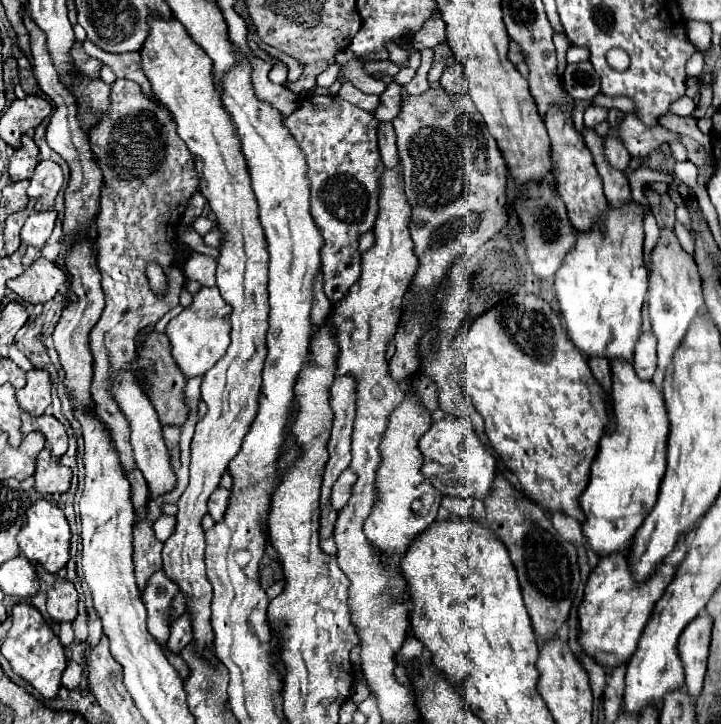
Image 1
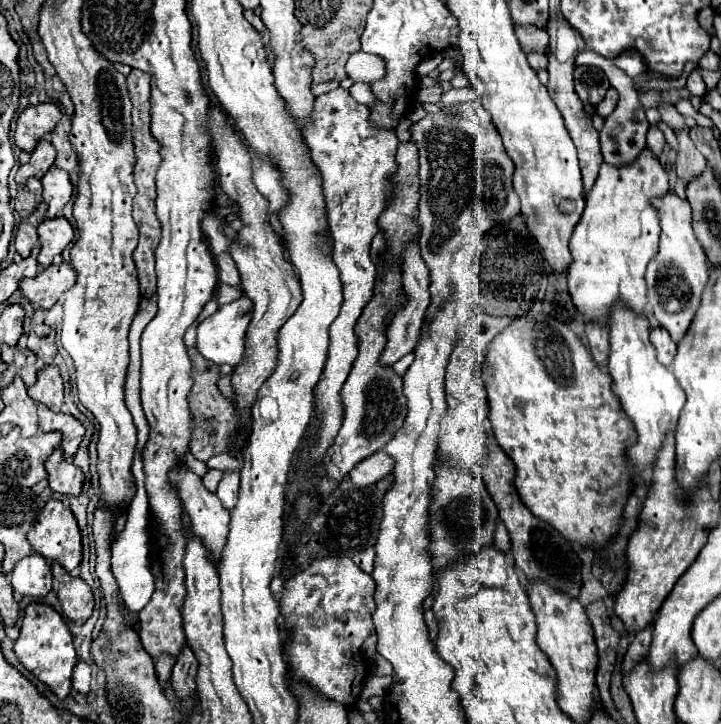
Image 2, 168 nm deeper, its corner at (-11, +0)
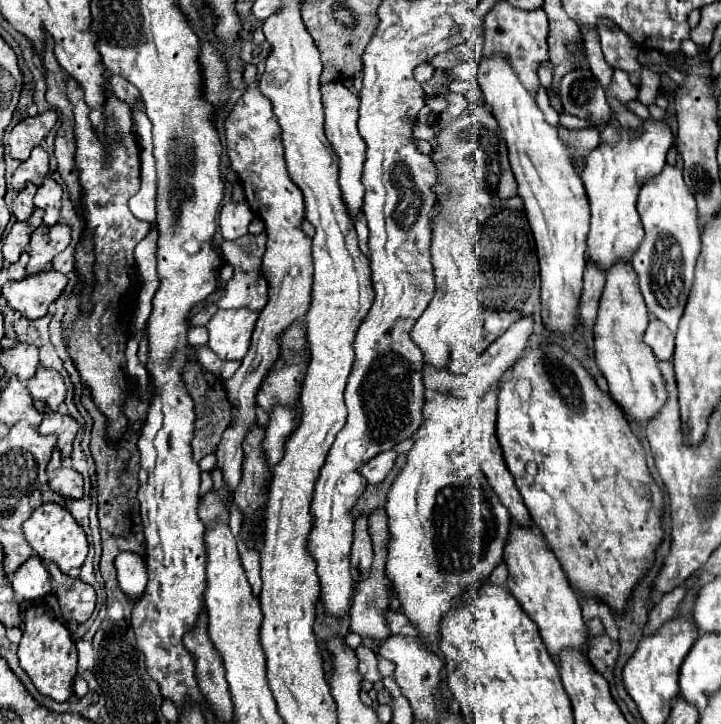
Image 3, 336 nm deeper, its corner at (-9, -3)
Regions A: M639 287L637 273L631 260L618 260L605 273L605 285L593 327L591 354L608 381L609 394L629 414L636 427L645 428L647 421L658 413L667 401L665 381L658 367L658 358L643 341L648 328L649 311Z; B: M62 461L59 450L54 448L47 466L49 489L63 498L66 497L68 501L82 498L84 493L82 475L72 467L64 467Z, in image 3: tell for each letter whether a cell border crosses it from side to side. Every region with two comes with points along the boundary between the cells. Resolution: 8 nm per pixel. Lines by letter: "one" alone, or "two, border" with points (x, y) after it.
A: one
B: one

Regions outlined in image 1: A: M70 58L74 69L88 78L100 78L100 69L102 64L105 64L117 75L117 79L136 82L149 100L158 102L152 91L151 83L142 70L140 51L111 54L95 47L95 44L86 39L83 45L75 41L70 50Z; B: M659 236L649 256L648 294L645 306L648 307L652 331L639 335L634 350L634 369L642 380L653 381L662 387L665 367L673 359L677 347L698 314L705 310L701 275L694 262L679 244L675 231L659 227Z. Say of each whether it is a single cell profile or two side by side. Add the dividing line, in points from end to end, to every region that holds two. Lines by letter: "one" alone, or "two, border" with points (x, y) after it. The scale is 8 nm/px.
A: two, border (82, 45), (82, 48), (87, 53), (103, 63)
B: two, border (652, 331), (656, 340), (657, 350), (657, 366), (651, 377), (652, 380)

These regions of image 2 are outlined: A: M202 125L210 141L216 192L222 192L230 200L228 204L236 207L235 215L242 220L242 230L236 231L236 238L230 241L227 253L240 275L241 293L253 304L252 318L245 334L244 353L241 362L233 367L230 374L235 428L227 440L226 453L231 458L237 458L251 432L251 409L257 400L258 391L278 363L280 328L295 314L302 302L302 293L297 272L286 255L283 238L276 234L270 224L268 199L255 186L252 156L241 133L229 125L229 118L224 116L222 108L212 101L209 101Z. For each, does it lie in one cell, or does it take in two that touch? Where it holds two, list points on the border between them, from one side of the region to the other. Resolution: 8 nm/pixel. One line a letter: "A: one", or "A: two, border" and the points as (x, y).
A: one

